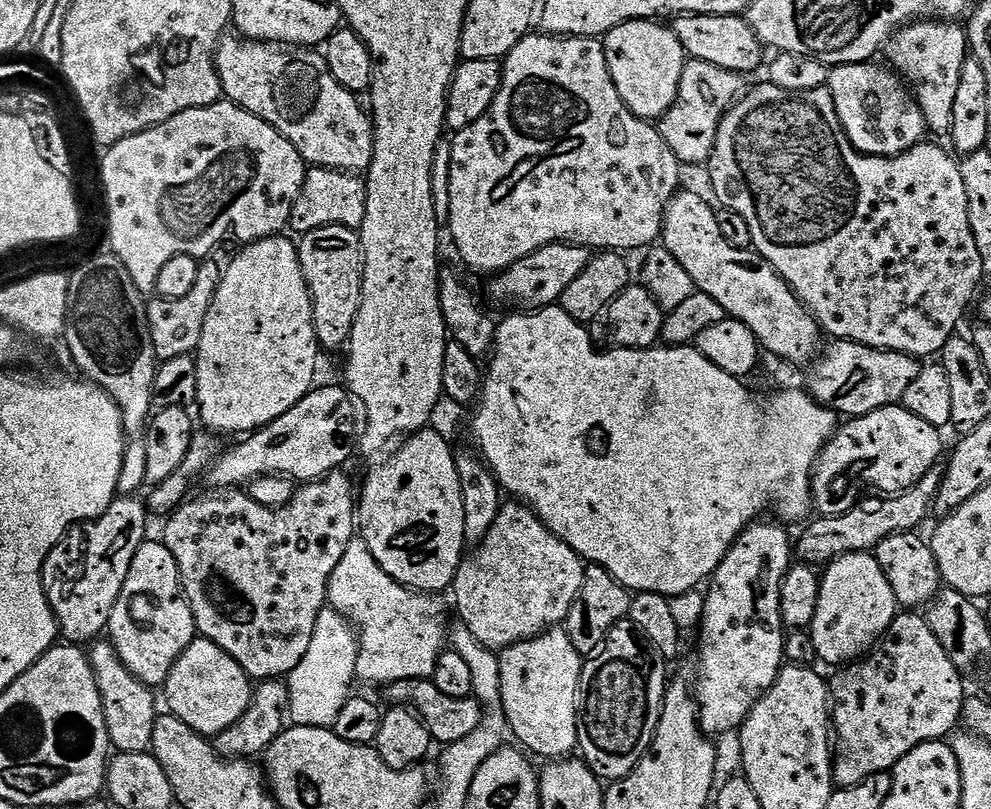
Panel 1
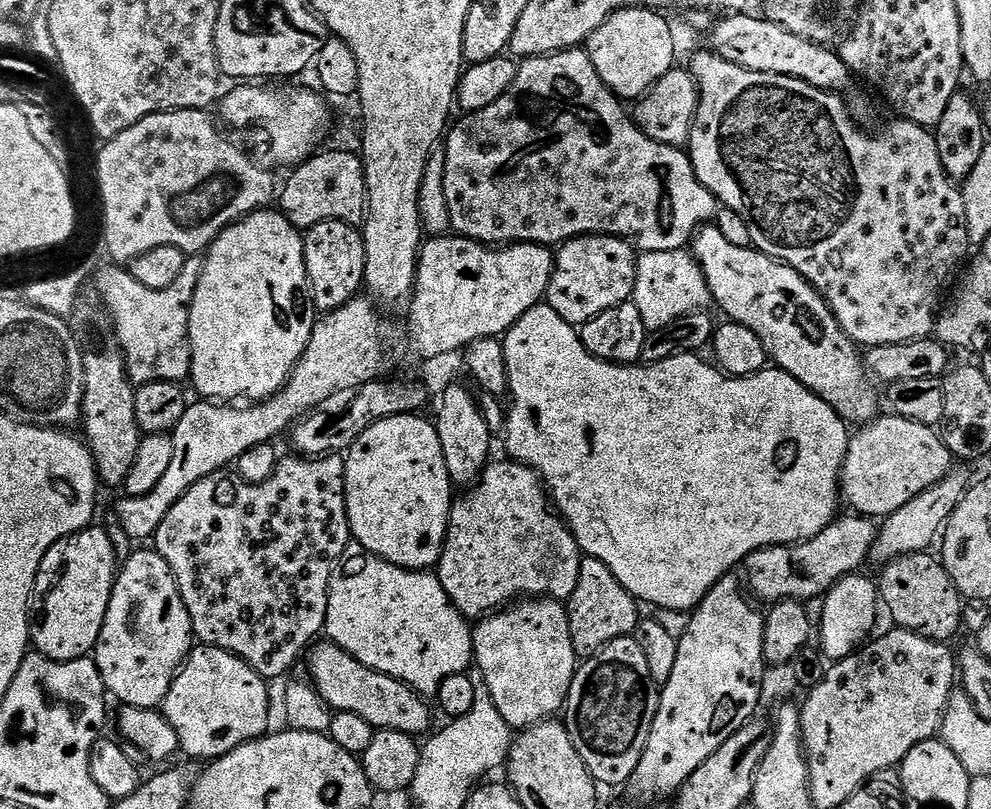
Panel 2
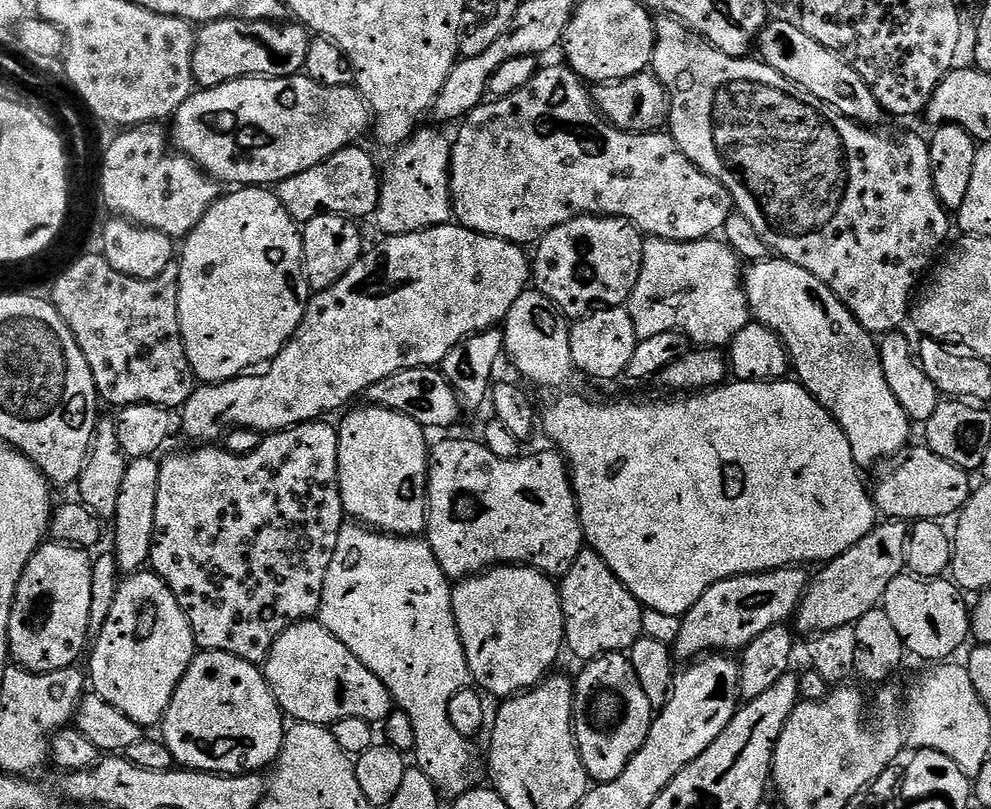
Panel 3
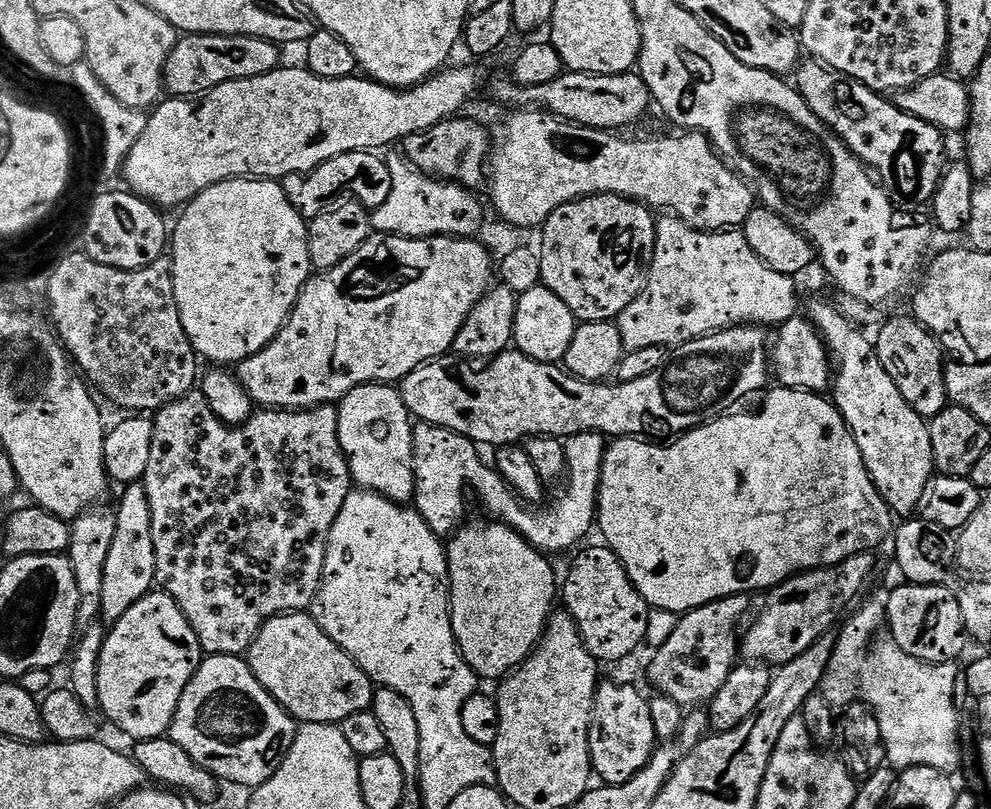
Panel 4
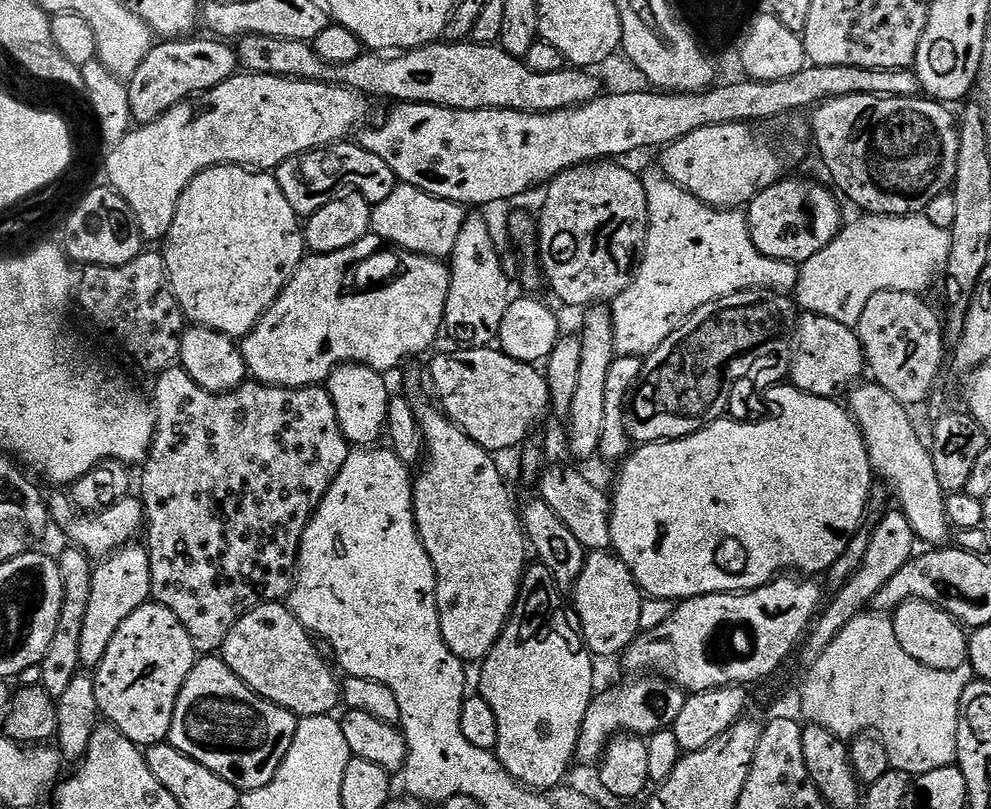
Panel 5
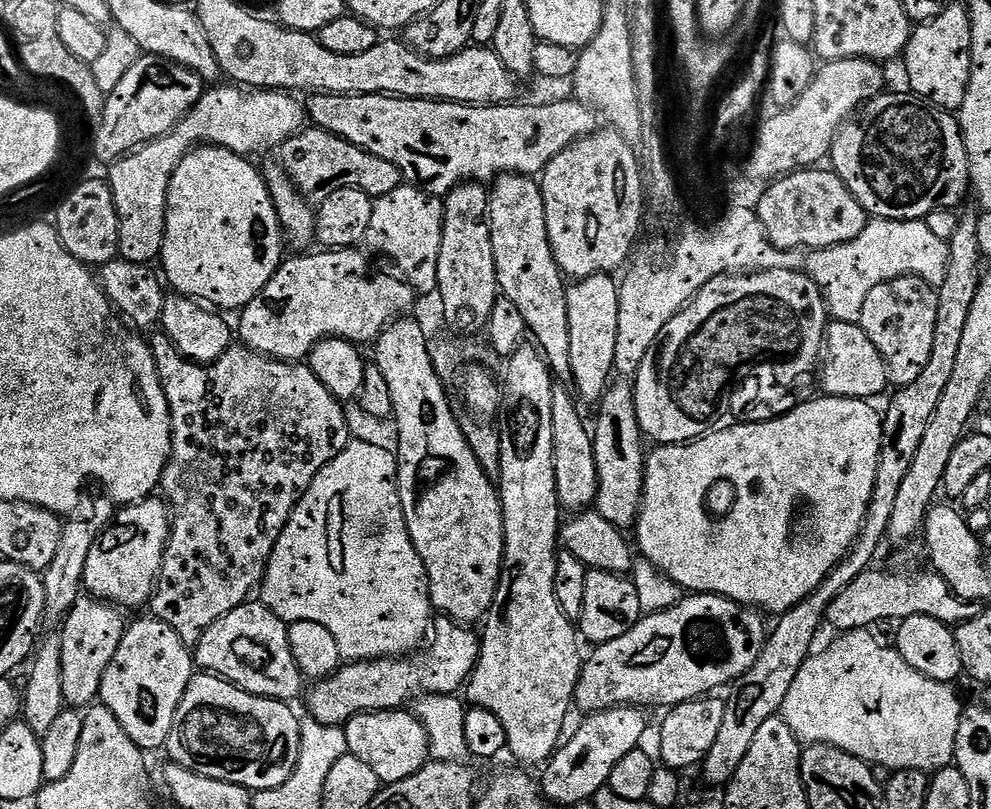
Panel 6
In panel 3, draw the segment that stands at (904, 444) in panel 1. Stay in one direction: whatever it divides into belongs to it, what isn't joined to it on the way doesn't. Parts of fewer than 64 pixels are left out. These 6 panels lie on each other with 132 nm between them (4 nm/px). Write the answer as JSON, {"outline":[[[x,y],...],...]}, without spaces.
{"outline":[[[927,446],[919,447],[916,449],[913,447],[899,461],[901,464],[893,472],[886,473],[877,482],[876,488],[874,484],[876,510],[881,517],[905,522],[919,520],[944,522],[947,516],[955,517],[968,505],[968,499],[972,497],[974,491],[973,477],[958,466],[954,466],[954,462],[938,458],[938,454],[934,454],[934,450],[930,450]]]}

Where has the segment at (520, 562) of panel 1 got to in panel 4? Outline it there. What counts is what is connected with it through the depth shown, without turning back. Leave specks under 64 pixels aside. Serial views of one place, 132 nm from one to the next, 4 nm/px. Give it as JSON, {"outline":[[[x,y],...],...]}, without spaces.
{"outline":[[[420,422],[417,423],[412,429],[412,478],[416,482],[416,490],[414,493],[414,507],[416,511],[420,513],[420,516],[424,519],[424,521],[428,523],[428,525],[430,526],[430,530],[434,530],[436,532],[436,535],[441,538],[447,537],[449,534],[455,532],[462,523],[461,517],[459,518],[459,516],[462,515],[464,512],[464,487],[469,484],[469,486],[472,487],[474,491],[476,491],[477,498],[480,499],[482,503],[484,503],[484,508],[486,511],[488,511],[485,513],[487,513],[487,515],[491,517],[491,519],[502,524],[510,525],[518,535],[520,535],[522,538],[526,538],[526,542],[530,542],[532,545],[534,545],[536,549],[539,550],[539,552],[543,552],[545,554],[553,554],[552,552],[564,552],[567,550],[567,548],[573,547],[572,549],[575,549],[577,545],[581,543],[581,541],[579,542],[579,540],[582,539],[583,536],[591,530],[591,528],[593,531],[594,521],[597,519],[598,516],[598,491],[600,489],[600,470],[602,468],[602,462],[604,461],[605,447],[605,437],[599,432],[579,432],[577,436],[567,437],[566,443],[564,444],[564,452],[565,458],[567,460],[566,479],[568,478],[568,489],[566,489],[565,492],[561,494],[561,496],[554,497],[553,500],[545,506],[545,508],[536,508],[540,506],[525,506],[522,503],[520,497],[517,496],[516,493],[513,492],[511,488],[509,488],[507,482],[505,482],[501,478],[499,472],[496,471],[495,467],[488,465],[487,468],[487,466],[484,465],[482,461],[480,461],[480,456],[478,453],[476,453],[479,452],[477,445],[473,444],[472,441],[468,440],[462,434],[452,432],[448,428],[440,428],[436,424],[426,424]]]}

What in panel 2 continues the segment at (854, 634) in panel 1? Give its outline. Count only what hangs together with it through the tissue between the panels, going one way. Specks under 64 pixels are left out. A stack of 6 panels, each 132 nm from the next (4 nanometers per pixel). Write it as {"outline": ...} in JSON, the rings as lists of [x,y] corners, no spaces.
{"outline":[[[864,574],[846,576],[827,592],[822,603],[824,609],[821,610],[820,616],[818,612],[818,648],[825,661],[844,660],[869,643],[870,637],[877,631],[876,615],[882,612],[880,593],[873,581],[871,584]]]}

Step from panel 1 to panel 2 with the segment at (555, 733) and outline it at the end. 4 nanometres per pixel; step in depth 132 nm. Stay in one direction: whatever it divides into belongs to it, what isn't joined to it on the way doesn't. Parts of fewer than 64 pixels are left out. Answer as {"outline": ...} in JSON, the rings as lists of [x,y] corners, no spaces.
{"outline":[[[524,598],[483,617],[477,624],[480,625],[472,628],[474,664],[482,678],[486,678],[486,686],[494,706],[498,706],[498,714],[502,714],[514,730],[543,724],[545,720],[555,717],[567,705],[568,691],[578,667],[574,642],[570,638],[567,607],[551,598]]]}

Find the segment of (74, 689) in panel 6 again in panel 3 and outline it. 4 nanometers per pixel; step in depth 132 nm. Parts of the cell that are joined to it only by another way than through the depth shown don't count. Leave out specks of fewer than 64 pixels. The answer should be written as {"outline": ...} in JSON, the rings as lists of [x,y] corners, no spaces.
{"outline":[[[147,456],[129,459],[126,478],[122,478],[122,494],[118,494],[116,523],[116,545],[114,551],[121,573],[141,571],[151,561],[152,539],[154,538],[154,510],[158,506],[158,474],[160,460]]]}

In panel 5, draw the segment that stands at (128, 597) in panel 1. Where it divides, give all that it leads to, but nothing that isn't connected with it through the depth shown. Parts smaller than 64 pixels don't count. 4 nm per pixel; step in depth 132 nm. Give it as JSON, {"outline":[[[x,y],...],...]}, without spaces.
{"outline":[[[155,602],[143,604],[138,610],[134,610],[134,614],[130,614],[130,618],[126,618],[126,622],[122,622],[122,626],[118,626],[118,634],[114,634],[110,646],[106,646],[102,662],[94,669],[94,694],[98,698],[101,717],[136,745],[147,746],[167,741],[178,694],[197,659],[198,653],[192,644],[192,635],[186,630],[186,626],[182,626],[178,614]]]}

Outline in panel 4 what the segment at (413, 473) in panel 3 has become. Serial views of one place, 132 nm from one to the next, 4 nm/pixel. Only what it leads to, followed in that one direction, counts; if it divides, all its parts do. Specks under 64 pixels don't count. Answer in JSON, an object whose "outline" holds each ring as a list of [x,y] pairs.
{"outline":[[[391,383],[359,384],[338,402],[338,438],[348,458],[349,473],[361,489],[377,492],[387,500],[407,505],[413,499],[416,482],[412,478],[412,429],[413,417],[402,402],[399,391]]]}

